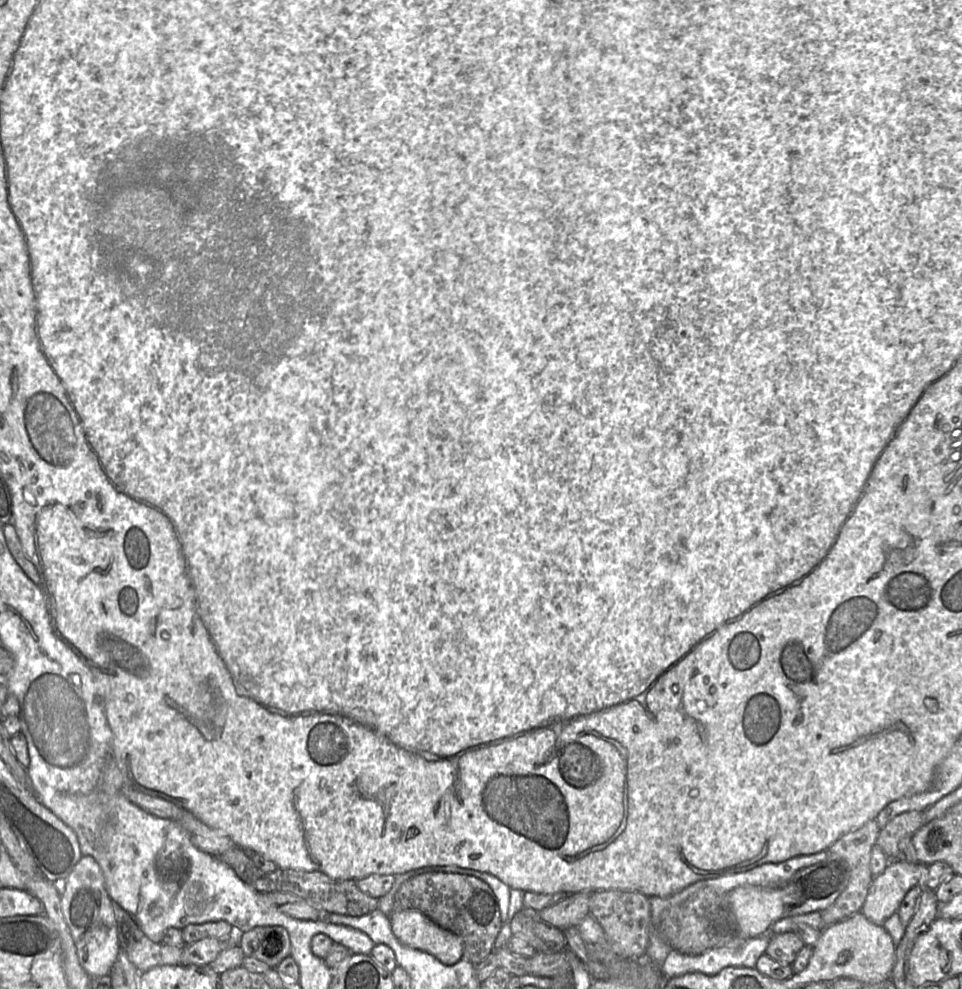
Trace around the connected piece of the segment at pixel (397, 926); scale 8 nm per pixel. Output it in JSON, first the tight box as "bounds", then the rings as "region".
{"bounds":[389,912,462,965],"region":[[[393,912],[389,921],[393,934],[403,945],[429,953],[445,965],[453,965],[461,959],[462,939],[441,928],[421,912]]]}

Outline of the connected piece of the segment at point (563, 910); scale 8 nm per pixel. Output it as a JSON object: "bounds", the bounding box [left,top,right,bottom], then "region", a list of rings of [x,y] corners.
{"bounds":[532,893,591,931],"region":[[[573,893],[566,895],[562,900],[532,912],[541,921],[564,931],[578,924],[589,914],[591,893]]]}

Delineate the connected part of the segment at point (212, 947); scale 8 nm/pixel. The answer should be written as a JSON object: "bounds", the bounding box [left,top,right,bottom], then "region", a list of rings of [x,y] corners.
{"bounds":[181,934,238,965],"region":[[[238,934],[228,939],[204,938],[192,944],[185,944],[181,956],[181,965],[208,965],[218,954],[230,945],[238,945]]]}

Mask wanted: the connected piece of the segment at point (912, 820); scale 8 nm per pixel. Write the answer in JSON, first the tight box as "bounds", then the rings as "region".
{"bounds":[876,811,923,860],"region":[[[923,811],[901,813],[879,830],[876,845],[890,860],[896,860],[901,840],[911,836],[923,825]]]}

